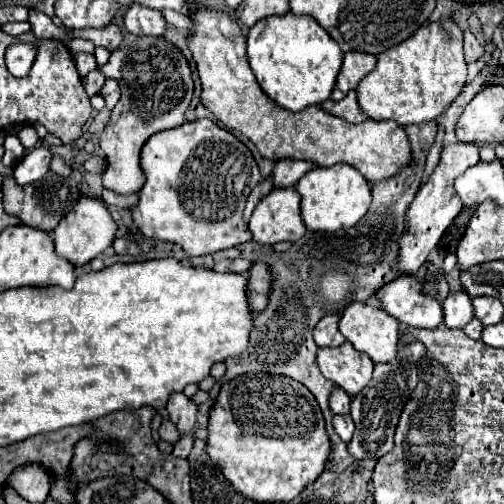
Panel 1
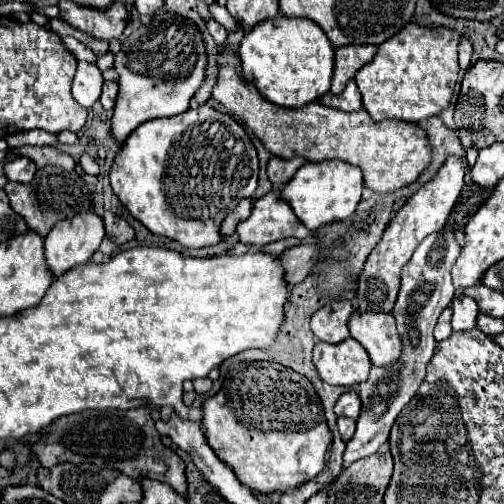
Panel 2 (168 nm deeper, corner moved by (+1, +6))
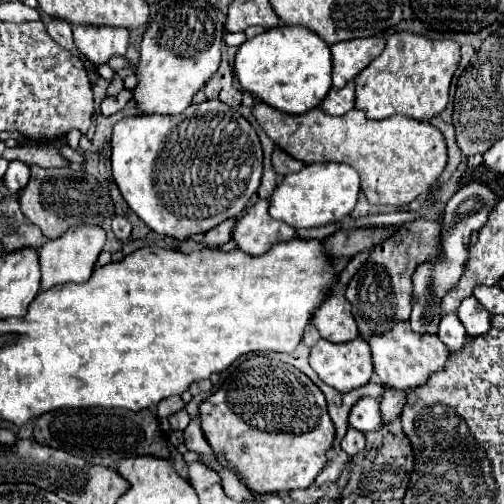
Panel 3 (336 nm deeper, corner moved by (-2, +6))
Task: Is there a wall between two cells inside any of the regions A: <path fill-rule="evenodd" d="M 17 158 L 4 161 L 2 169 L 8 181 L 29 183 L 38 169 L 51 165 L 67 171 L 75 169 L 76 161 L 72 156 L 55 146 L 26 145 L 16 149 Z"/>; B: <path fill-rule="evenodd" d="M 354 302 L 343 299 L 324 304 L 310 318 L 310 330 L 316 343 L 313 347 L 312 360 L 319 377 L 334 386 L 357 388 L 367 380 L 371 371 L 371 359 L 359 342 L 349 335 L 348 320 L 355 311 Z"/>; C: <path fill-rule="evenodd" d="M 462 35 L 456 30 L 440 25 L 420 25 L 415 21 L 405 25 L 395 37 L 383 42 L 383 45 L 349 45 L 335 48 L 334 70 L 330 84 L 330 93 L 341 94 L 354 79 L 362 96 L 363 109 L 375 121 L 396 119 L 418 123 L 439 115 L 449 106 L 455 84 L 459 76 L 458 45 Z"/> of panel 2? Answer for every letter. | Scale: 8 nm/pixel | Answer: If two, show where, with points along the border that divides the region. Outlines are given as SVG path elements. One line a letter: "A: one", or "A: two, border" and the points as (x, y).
A: two, border (17, 155), (21, 154), (30, 158), (38, 168)
B: two, border (349, 337), (338, 343), (329, 343), (322, 340), (316, 341)
C: two, border (378, 47), (372, 58), (354, 78)

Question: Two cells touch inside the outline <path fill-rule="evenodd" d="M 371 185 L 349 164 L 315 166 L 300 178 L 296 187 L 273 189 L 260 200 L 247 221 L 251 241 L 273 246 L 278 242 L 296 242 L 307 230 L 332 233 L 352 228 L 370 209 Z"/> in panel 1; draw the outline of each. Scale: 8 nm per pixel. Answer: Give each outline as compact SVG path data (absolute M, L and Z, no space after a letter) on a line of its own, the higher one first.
M349 164L315 166L306 172L296 183L296 190L301 196L301 218L307 230L332 233L358 224L370 209L371 185L358 169Z
M296 187L273 189L268 196L260 200L247 226L251 232L251 241L260 245L273 246L278 242L296 242L304 236L307 231L304 221L301 218L301 196L298 194Z

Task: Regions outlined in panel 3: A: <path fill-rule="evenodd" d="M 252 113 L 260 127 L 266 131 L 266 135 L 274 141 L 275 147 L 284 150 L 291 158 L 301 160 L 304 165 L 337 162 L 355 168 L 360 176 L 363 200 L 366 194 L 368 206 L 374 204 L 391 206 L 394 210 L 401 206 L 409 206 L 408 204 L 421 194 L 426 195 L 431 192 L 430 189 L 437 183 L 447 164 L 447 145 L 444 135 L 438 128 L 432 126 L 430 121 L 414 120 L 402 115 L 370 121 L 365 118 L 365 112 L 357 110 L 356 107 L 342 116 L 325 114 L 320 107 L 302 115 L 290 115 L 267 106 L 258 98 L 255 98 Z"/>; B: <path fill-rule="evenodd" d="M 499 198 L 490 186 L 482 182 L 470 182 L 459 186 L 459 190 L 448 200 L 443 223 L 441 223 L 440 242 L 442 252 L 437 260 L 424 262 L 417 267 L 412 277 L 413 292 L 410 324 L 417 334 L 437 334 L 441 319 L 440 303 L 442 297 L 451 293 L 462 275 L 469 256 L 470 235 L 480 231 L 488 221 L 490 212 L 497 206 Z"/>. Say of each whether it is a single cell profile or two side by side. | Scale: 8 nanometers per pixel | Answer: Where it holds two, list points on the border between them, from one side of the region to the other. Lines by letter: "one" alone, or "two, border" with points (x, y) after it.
A: one
B: one

